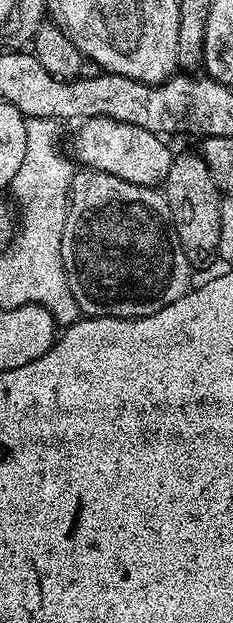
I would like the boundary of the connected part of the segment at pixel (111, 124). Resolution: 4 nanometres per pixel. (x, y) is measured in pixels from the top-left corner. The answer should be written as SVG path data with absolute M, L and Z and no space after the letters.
M87 119L79 122L77 127L73 158L83 168L112 173L112 177L120 177L141 187L157 188L165 184L172 150L170 151L169 145L166 144L169 142L161 134L140 129L140 125L128 125L115 119Z

